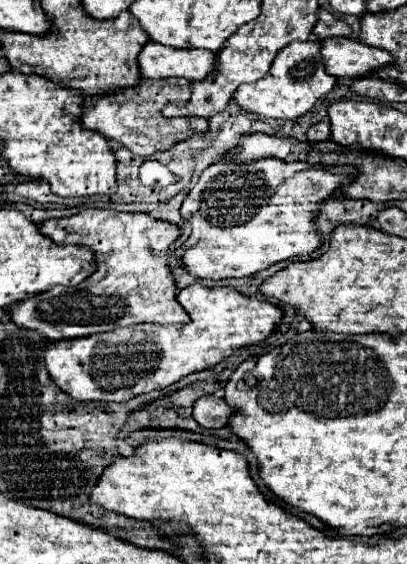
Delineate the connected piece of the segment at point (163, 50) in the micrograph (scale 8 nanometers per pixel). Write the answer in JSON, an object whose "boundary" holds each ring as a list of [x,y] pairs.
{"boundary":[[[148,42],[140,52],[140,72],[144,78],[186,78],[204,80],[216,66],[216,54],[210,50],[178,50],[156,42]]]}

